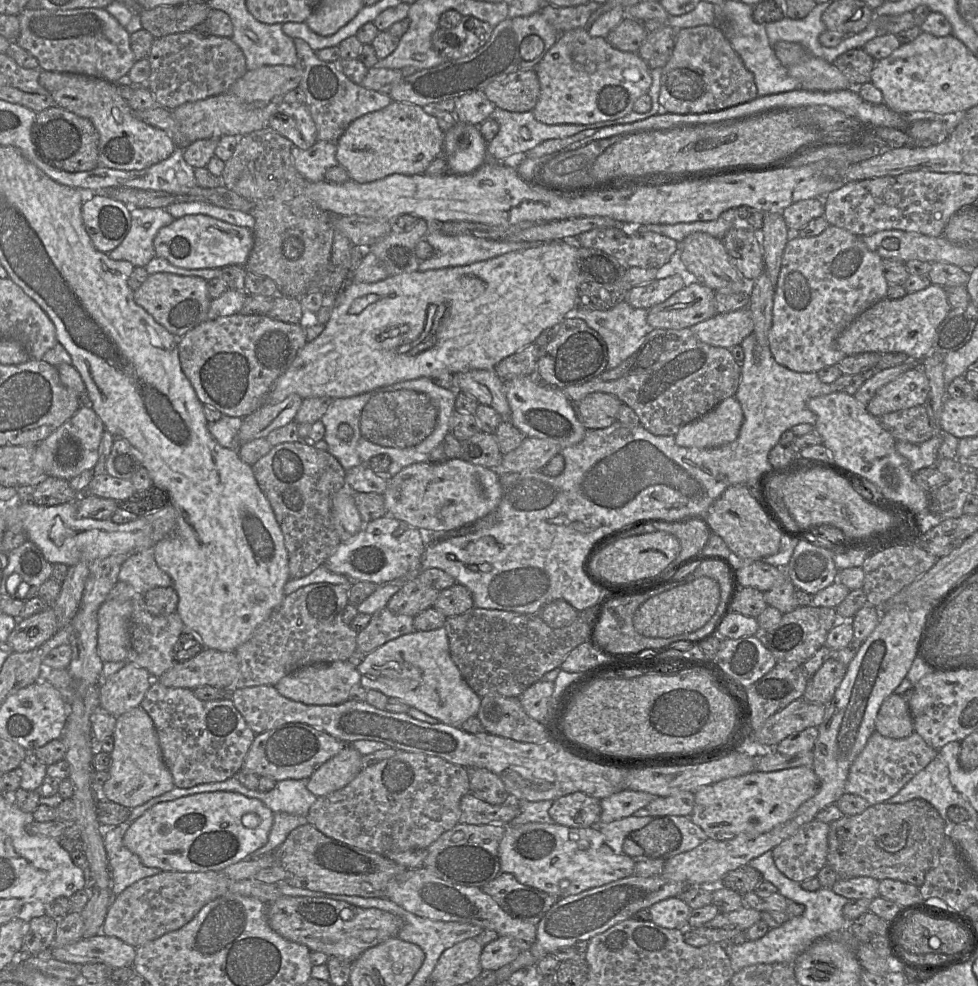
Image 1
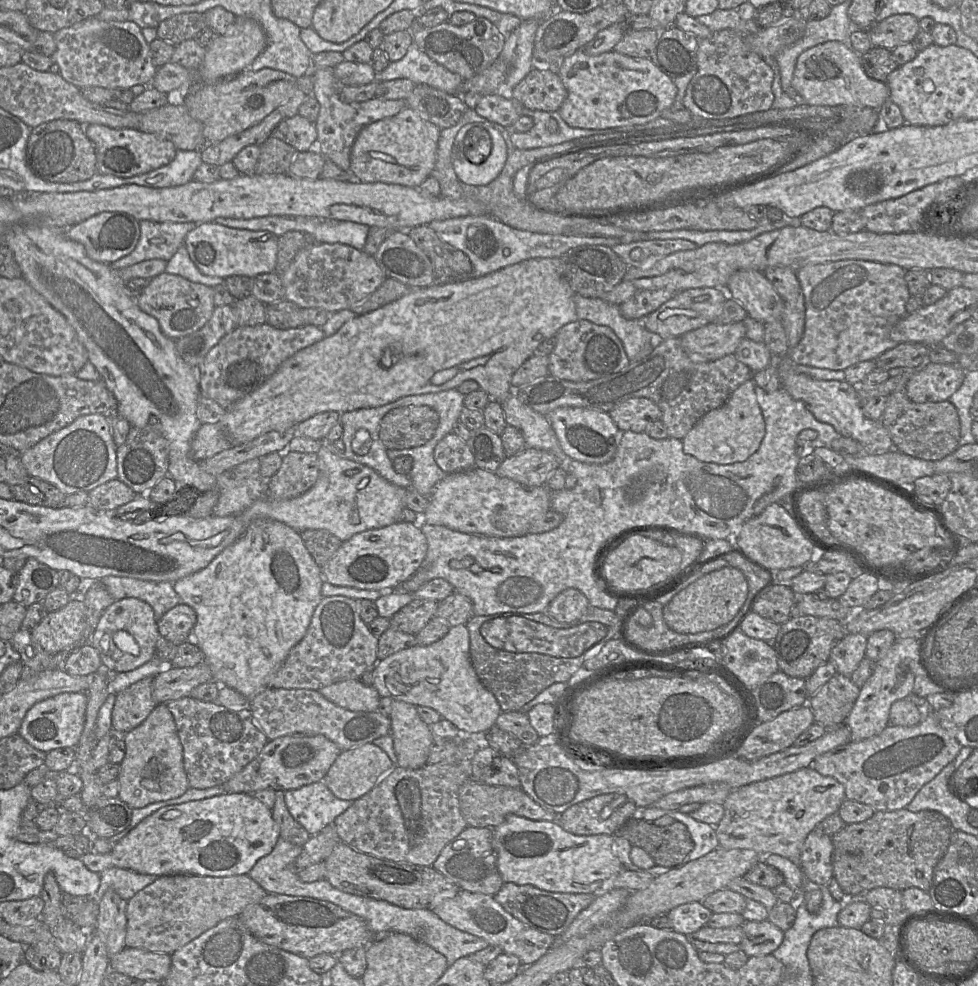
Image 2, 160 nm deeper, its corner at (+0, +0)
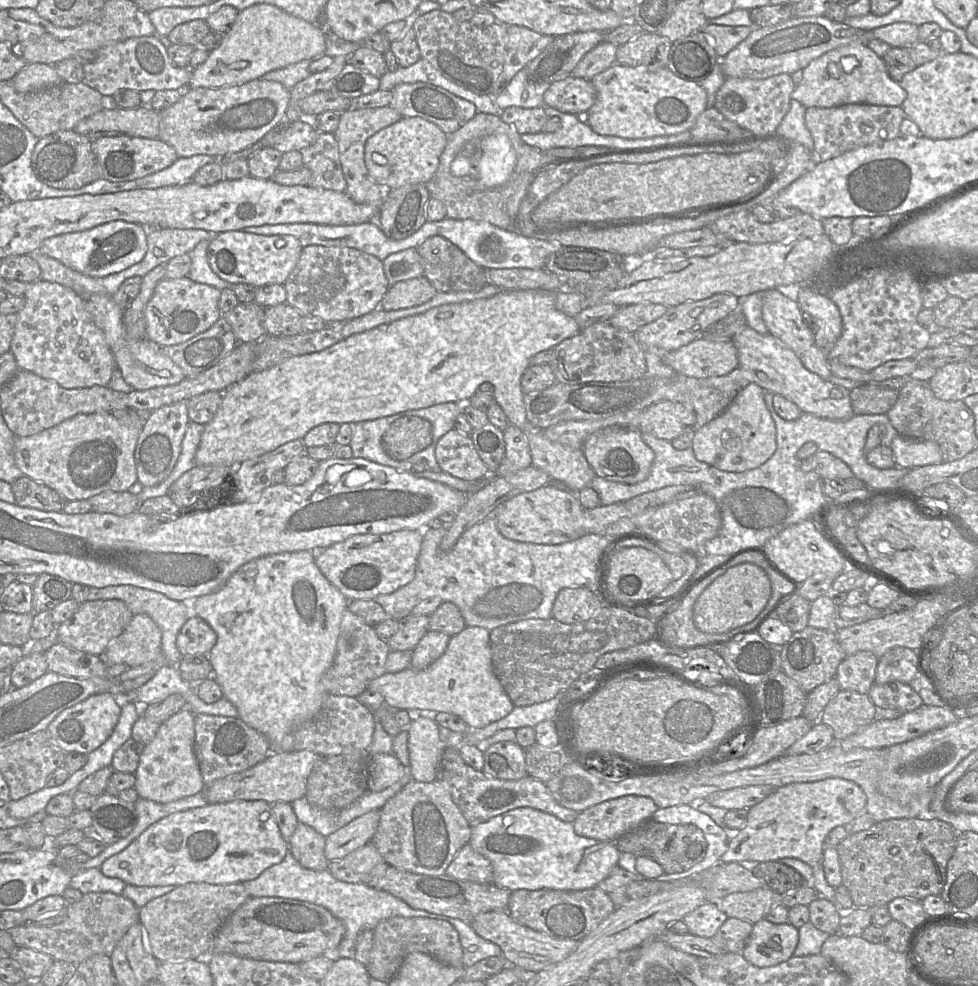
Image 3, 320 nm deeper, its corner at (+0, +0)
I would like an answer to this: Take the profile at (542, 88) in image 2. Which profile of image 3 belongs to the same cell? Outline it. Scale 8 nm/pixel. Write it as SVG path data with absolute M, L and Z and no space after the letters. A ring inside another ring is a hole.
M572 75L553 82L544 93L547 106L580 118L592 107L596 98L597 92L591 80Z

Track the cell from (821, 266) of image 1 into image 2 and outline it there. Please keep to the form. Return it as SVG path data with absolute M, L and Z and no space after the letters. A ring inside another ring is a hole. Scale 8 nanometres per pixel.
M847 259L823 264L806 265L796 270L796 275L801 285L805 304L805 329L800 342L788 351L787 357L799 365L807 365L816 368L844 371L851 365L863 361L875 360L885 351L896 347L899 343L891 339L890 332L893 326L906 314L906 303L911 294L905 281L906 270L895 264L883 264L873 261Z

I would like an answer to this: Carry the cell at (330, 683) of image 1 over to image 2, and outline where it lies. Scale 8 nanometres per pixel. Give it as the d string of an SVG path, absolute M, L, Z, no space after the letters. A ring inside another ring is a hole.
M344 680L325 686L318 690L325 698L339 707L350 711L376 712L380 695L373 686L365 686L359 680Z

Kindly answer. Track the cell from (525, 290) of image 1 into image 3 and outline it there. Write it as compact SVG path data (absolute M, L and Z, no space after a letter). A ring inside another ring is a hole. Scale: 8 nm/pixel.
M502 290L490 298L441 305L431 308L422 314L402 318L389 324L383 324L371 330L343 338L341 341L320 352L291 357L264 371L252 372L246 378L223 392L220 407L213 419L205 425L202 433L195 455L196 466L222 465L237 467L243 461L272 451L289 441L302 439L309 430L323 423L357 423L360 421L375 420L407 410L427 408L445 402L467 403L484 382L489 382L493 385L494 400L502 407L509 423L523 430L531 424L527 421L526 417L524 405L525 394L521 387L521 377L524 371L531 365L531 358L539 352L553 349L563 340L577 335L581 330L574 317L567 316L556 308L554 293L545 290Z

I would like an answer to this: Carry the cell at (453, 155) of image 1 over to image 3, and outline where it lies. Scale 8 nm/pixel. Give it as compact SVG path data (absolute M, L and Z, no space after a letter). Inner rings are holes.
M492 134L480 139L487 144L487 157L471 157L475 178L485 187L508 181L516 165L516 152L506 135Z

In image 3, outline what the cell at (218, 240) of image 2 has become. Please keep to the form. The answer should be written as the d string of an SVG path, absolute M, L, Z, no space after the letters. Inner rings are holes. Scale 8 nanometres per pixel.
M227 231L209 241L207 257L211 269L230 284L250 284L260 287L283 285L295 268L303 247L289 235L258 235L243 231Z

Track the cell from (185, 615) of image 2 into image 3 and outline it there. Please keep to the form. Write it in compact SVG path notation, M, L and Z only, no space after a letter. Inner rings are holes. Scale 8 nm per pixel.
M197 615L190 616L181 627L176 644L184 655L208 655L217 641L217 635L210 625Z

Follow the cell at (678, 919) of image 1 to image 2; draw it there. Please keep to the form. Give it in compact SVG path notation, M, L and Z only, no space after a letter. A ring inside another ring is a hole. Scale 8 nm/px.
M689 902L670 910L667 917L671 921L672 930L689 935L706 926L712 913L701 902Z

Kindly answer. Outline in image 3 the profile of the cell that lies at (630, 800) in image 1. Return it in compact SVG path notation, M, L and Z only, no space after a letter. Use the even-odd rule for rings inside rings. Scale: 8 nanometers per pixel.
M771 785L743 786L711 793L705 800L726 810L749 809L768 797L775 789Z

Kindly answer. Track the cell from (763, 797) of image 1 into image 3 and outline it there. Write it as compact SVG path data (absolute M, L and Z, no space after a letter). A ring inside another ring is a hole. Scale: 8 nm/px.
M827 778L814 782L795 782L776 788L760 803L748 809L747 822L741 830L722 827L729 837L728 849L722 855L722 863L737 862L741 865L759 862L780 861L782 858L797 858L814 871L822 865L824 840L837 826L845 826L866 811L867 797L856 783L842 778Z

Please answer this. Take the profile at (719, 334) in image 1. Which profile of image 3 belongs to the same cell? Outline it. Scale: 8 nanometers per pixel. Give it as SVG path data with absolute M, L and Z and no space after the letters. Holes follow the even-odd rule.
M698 338L675 351L663 353L662 357L674 372L693 378L725 376L739 366L732 339L709 341Z

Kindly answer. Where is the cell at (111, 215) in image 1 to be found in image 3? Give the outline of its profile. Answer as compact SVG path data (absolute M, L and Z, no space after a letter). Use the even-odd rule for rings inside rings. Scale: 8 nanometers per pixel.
M122 220L98 225L81 232L72 232L45 239L39 251L65 266L90 277L105 277L139 263L147 252L147 228Z

